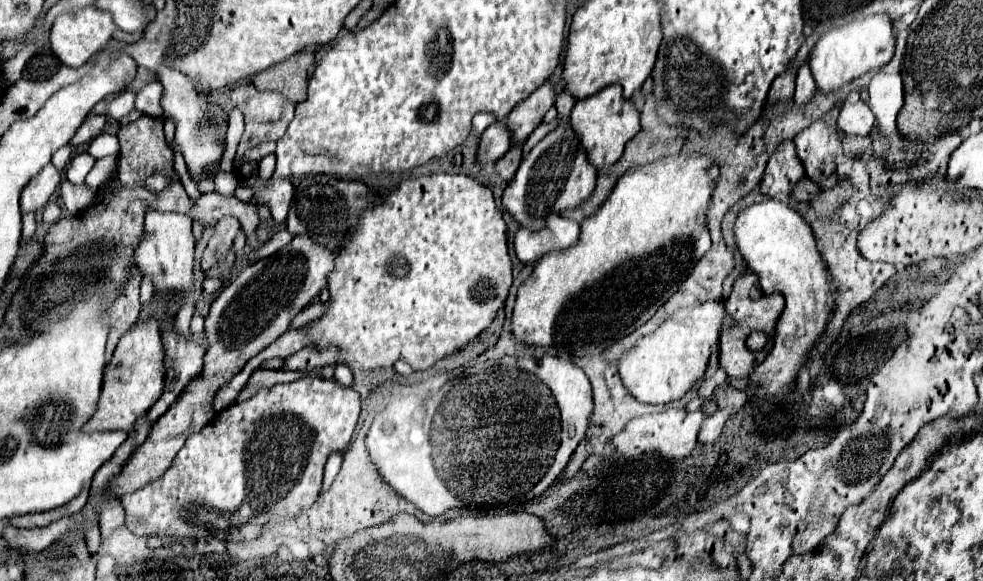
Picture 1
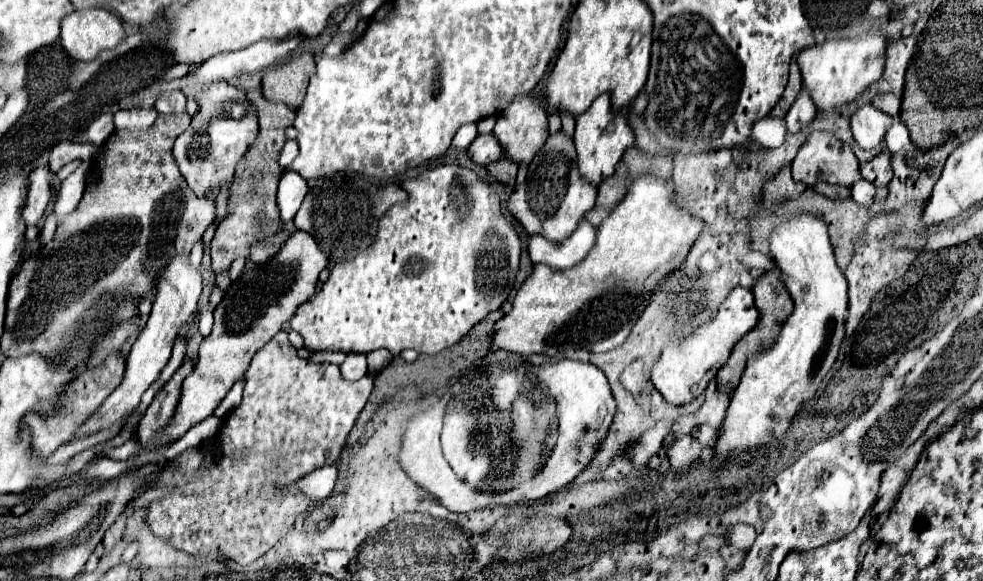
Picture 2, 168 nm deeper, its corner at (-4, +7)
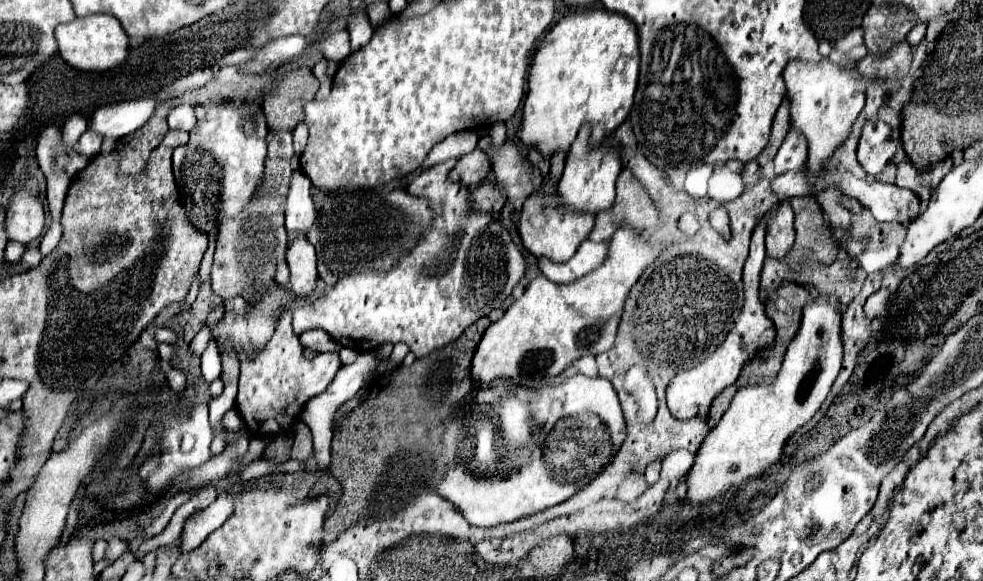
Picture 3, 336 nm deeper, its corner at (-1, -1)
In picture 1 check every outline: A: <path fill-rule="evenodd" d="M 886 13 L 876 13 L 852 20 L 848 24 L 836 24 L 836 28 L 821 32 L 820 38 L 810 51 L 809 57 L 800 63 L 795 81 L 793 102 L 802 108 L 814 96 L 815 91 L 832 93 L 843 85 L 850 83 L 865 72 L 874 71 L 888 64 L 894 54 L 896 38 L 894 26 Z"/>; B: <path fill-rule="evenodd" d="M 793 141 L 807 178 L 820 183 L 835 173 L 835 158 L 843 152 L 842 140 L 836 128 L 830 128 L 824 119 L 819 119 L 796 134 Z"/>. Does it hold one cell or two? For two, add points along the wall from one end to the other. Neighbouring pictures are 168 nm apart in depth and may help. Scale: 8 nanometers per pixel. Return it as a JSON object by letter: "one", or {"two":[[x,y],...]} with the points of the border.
{"A":{"two":[[808,58],[809,69],[817,90]]},"B":"one"}

